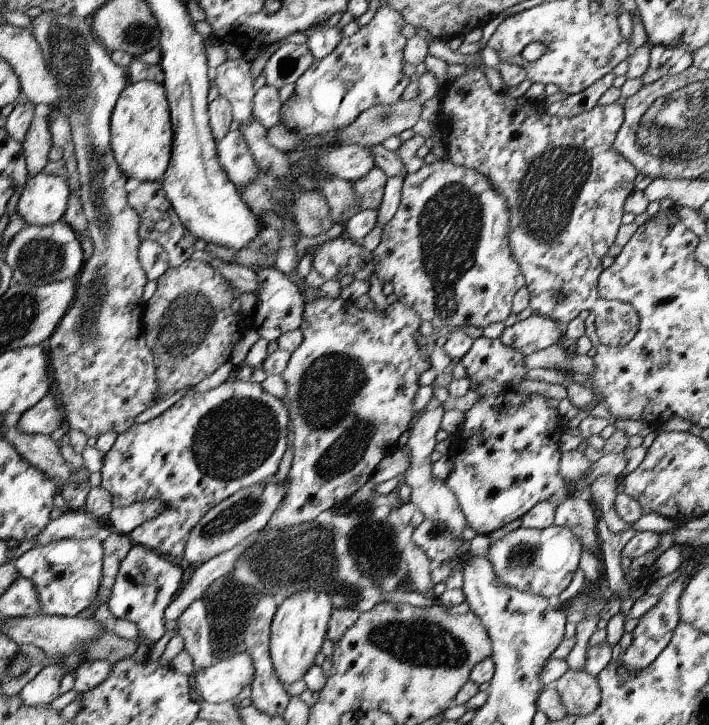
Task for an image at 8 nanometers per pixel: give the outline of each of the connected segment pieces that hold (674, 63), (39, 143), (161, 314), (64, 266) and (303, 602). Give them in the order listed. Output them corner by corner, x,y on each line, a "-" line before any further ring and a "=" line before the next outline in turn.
651,46
649,52
649,66
647,72
641,76
643,86
653,84
667,76
677,76
693,64
693,56
681,48
665,48
665,46
=
35,116
21,142
29,178
37,176
45,168
45,164
49,162
47,154
49,154
51,146
53,146
53,142
51,142
51,132
49,132
49,120
=
185,260
175,268
167,268
157,278
157,288
153,296
145,302
145,312
141,316
143,336
147,342
147,350
151,350
153,354
153,366
159,380
157,402
173,396
177,390
185,386
195,388
201,380
209,378
221,364
231,360
231,350
243,336
243,332
239,330
241,316
231,312
231,302
235,296
237,294
231,282
227,282
227,278
219,270
215,270
211,264
199,262
199,260
=
63,220
53,222
49,226
23,226
7,244
3,260
11,266
13,278
11,284
33,284
33,286
47,286
53,282
75,280
83,262
83,250
77,240
77,232
=
303,588
299,594
293,594
283,604
279,604
271,622
269,654
281,686
289,686
295,680
303,680
303,674
313,666
321,642
327,638
331,612
331,598
327,594
315,594
313,588

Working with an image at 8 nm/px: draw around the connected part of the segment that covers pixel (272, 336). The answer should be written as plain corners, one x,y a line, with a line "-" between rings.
263,268
257,270
257,280
261,284
257,294
257,304
253,312
253,324
255,332
265,340
277,340
281,334
299,330
303,322
303,310
305,310
305,298
301,292
297,292
297,286
287,280
287,276
275,268

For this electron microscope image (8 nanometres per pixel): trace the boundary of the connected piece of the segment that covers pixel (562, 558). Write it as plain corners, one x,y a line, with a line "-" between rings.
519,526
517,530
511,530
503,538
497,538
489,544
487,560
493,566
495,578
499,578
503,586
549,598
559,596
569,586
577,570
581,550
581,540
569,528
549,526
545,530
531,530

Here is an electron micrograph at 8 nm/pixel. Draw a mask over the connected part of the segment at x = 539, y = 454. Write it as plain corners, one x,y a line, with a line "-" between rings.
477,338
467,354
459,360
465,370
465,378
475,382
475,392
479,400
463,414
463,422
459,430
453,432
449,438
449,458
451,458
451,474
447,474
447,486
455,494
459,508
465,516
465,522
475,534
495,534
503,526
519,520
525,512
529,512
539,502
561,504
569,496
569,488
565,478
559,474
559,460
561,460
561,418
557,410
547,408
547,398
541,394
519,394
515,386
525,380
529,368
525,366
525,356
517,350
501,344
499,340

